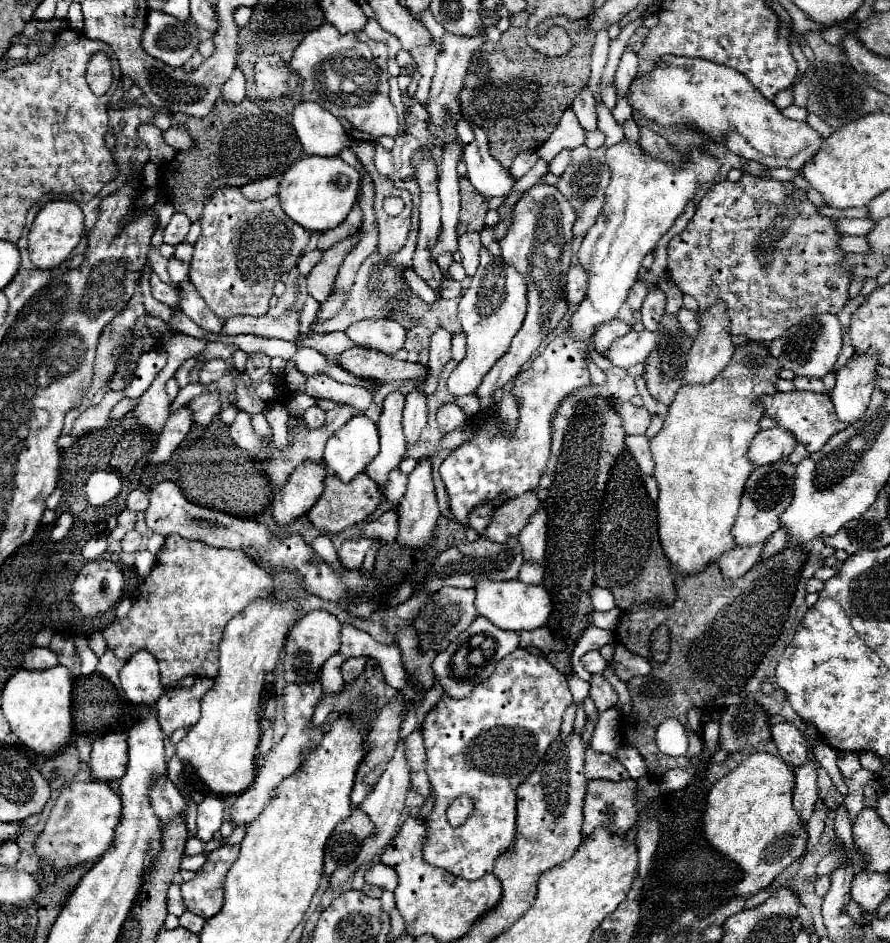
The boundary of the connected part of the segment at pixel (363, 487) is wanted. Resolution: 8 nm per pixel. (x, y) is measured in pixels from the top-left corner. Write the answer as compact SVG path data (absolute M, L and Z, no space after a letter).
M365 473L357 475L349 483L343 483L337 477L325 477L325 489L317 499L317 503L311 507L311 511L307 513L307 517L313 523L313 527L319 529L321 533L341 533L361 523L367 515L371 515L377 509L381 501L383 501L383 491L377 491L377 485L373 485L373 481Z

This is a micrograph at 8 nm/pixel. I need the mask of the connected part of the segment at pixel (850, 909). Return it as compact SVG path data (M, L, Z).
M849 901L845 911L847 911L847 913L849 913L849 917L851 917L853 921L857 921L859 925L869 925L869 921L865 919L865 915L863 915L863 909L861 909L861 905L859 905L859 903L855 903L855 901Z

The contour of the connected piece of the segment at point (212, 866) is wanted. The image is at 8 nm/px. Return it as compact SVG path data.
M223 845L209 853L207 863L197 875L181 885L181 893L189 911L209 919L223 905L223 883L229 867L239 855L239 845Z

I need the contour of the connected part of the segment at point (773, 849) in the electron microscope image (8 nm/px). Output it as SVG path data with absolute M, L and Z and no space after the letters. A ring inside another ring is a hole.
M761 751L749 755L707 793L701 831L715 851L727 855L743 871L743 879L725 891L727 899L759 893L791 861L805 855L807 831L801 829L799 815L791 805L793 785L793 767Z

